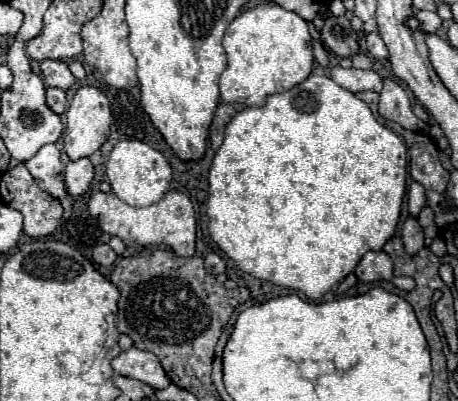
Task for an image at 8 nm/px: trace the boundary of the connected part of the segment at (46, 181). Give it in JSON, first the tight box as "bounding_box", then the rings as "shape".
{"bounding_box":[26,144,66,198],"shape":[[[46,144],[38,150],[36,156],[32,156],[26,162],[26,168],[30,170],[30,174],[34,176],[36,184],[50,192],[54,198],[64,198],[66,196],[66,186],[64,186],[64,178],[62,178],[62,156],[60,150],[56,148],[56,144]]]}

